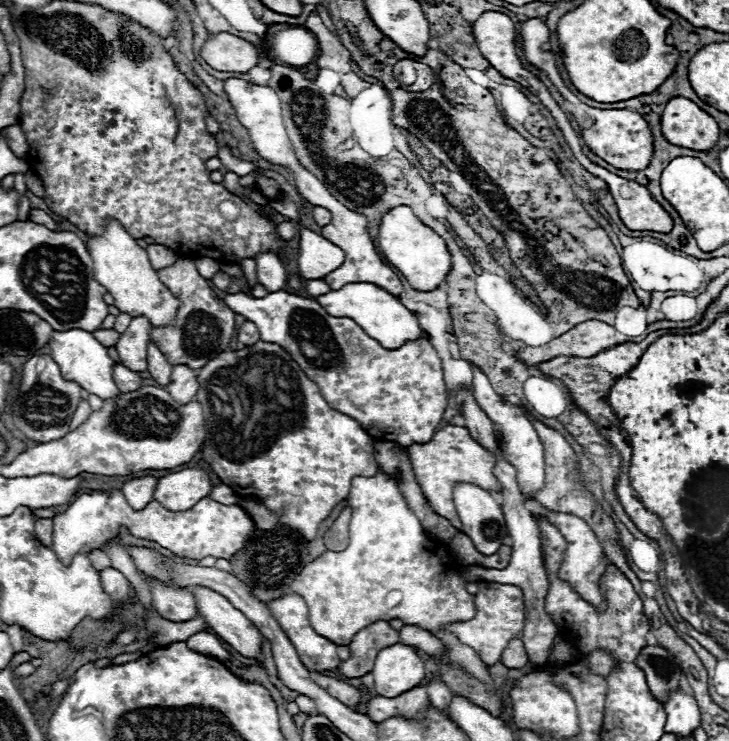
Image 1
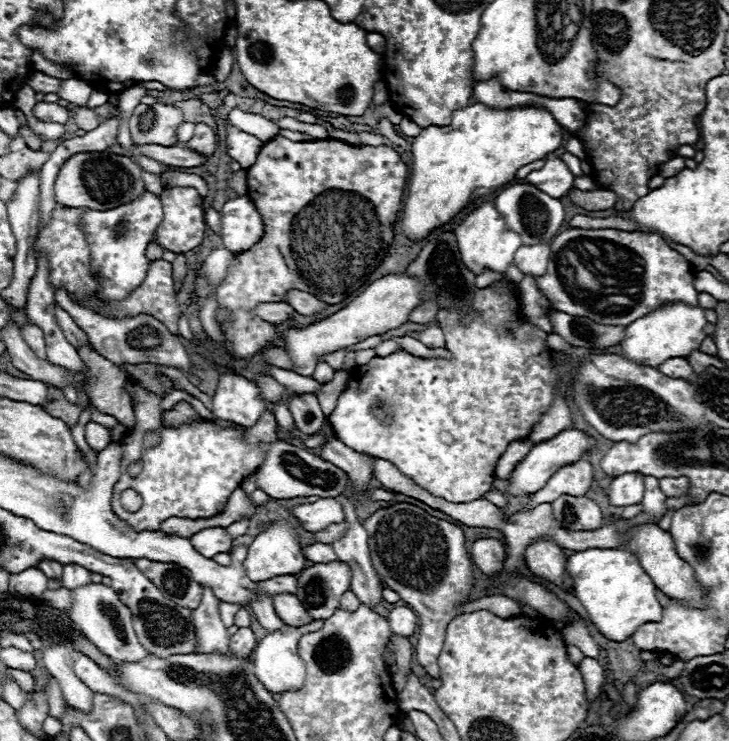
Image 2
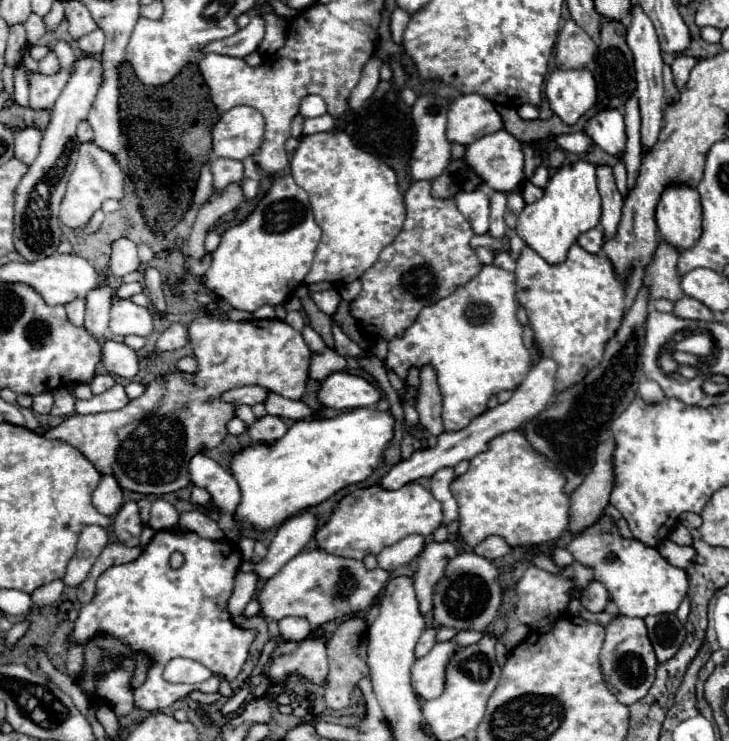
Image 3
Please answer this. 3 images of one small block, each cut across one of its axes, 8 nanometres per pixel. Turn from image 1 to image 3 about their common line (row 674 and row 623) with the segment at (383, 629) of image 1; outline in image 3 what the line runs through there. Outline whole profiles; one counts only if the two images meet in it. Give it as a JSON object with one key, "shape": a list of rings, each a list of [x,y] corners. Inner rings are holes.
{"shape":[[[350,618],[338,626],[334,636],[328,642],[328,662],[330,662],[330,672],[326,678],[326,704],[332,710],[342,710],[350,704],[350,696],[358,680],[368,674],[368,664],[366,664],[366,640],[368,640],[368,630],[364,626],[362,618]],[[350,640],[350,646],[346,648],[344,654],[344,642]]]}

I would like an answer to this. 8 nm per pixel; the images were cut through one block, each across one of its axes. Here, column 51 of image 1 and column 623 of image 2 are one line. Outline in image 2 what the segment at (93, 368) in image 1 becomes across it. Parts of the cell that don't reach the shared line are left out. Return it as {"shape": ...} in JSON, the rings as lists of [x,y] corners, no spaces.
{"shape":[[[666,302],[654,312],[634,320],[628,326],[620,346],[624,348],[626,358],[632,358],[634,362],[644,362],[644,366],[660,366],[660,362],[668,358],[676,358],[676,354],[680,354],[680,358],[686,358],[694,350],[700,350],[702,342],[708,336],[704,332],[706,324],[708,320],[706,320],[704,308],[688,306],[684,302]]]}

